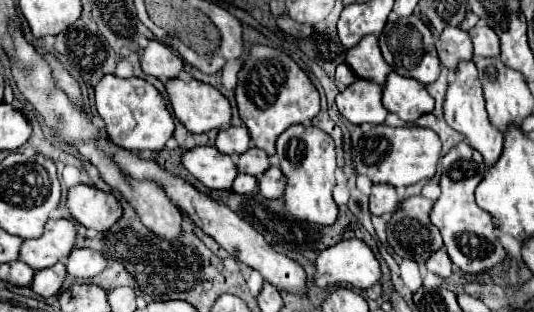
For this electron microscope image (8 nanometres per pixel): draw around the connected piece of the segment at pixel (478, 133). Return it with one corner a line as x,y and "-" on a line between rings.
459,63
459,71
455,71
455,75
451,79
453,81
449,83
447,99
445,99
445,121
455,131
463,133
467,143
483,155
485,165
491,167
501,157
503,135
499,135
499,131
495,131
495,127
491,127
491,123
489,123
487,109
485,109
485,99
483,99
483,91
481,91
481,83
477,79
475,63

